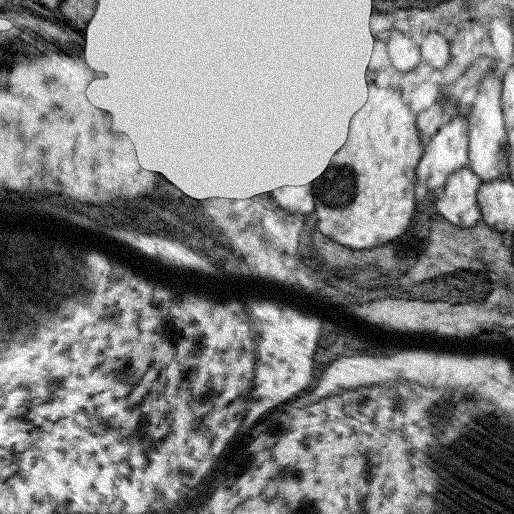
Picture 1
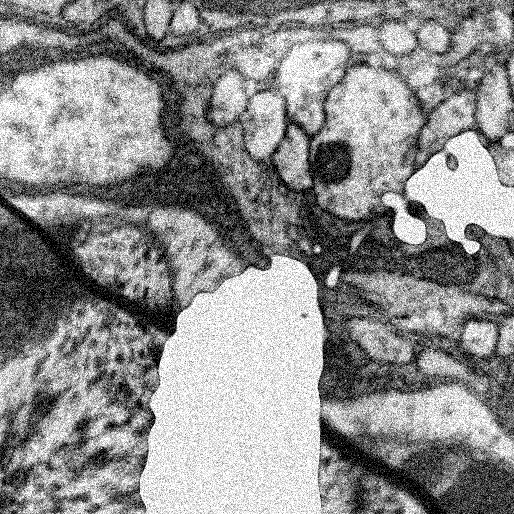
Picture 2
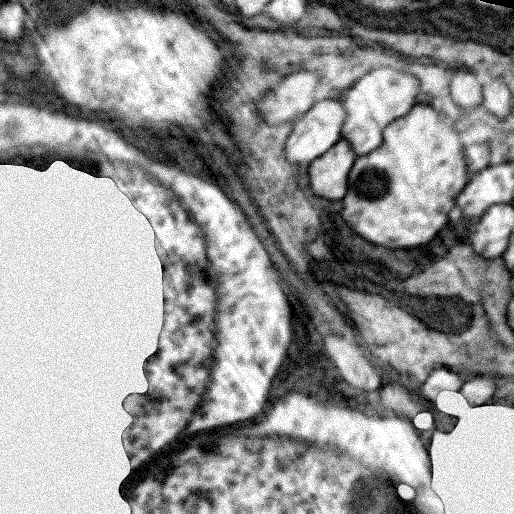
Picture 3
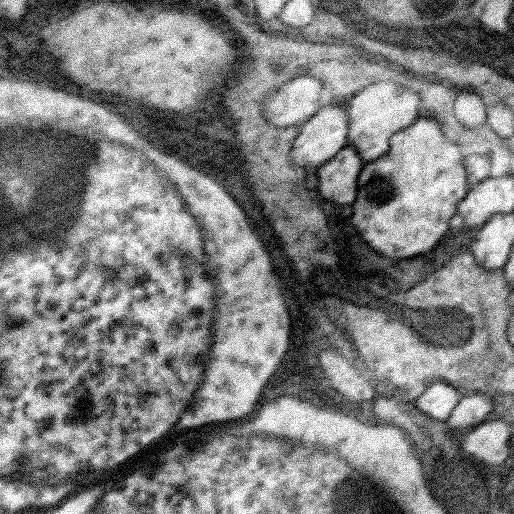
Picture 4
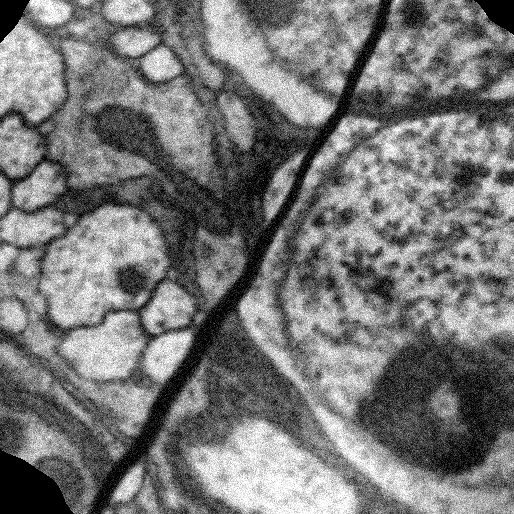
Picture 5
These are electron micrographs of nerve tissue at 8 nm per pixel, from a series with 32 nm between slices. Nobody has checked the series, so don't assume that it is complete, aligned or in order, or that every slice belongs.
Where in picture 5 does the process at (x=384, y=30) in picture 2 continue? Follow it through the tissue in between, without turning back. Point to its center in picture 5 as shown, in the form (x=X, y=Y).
(x=12, y=316)

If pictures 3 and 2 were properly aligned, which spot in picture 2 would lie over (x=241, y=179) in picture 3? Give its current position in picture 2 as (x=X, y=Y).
(x=217, y=193)

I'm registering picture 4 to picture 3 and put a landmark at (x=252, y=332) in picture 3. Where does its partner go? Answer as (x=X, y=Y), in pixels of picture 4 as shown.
(x=249, y=336)

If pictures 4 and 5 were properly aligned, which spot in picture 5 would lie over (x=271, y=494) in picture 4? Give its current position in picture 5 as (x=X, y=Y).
(x=349, y=40)

